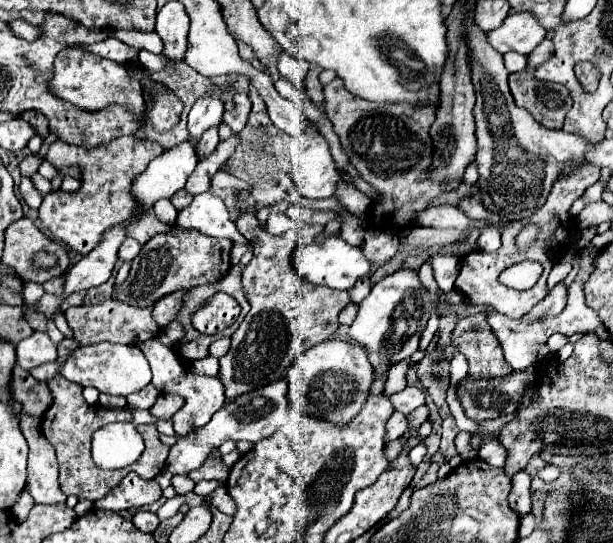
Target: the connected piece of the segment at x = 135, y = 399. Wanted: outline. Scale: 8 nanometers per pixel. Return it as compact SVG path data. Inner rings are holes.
M147 386L147 388L143 388L141 392L137 392L137 394L131 394L129 398L127 398L127 404L129 406L135 406L135 408L151 408L153 406L153 402L155 402L155 390L151 392L151 386Z

